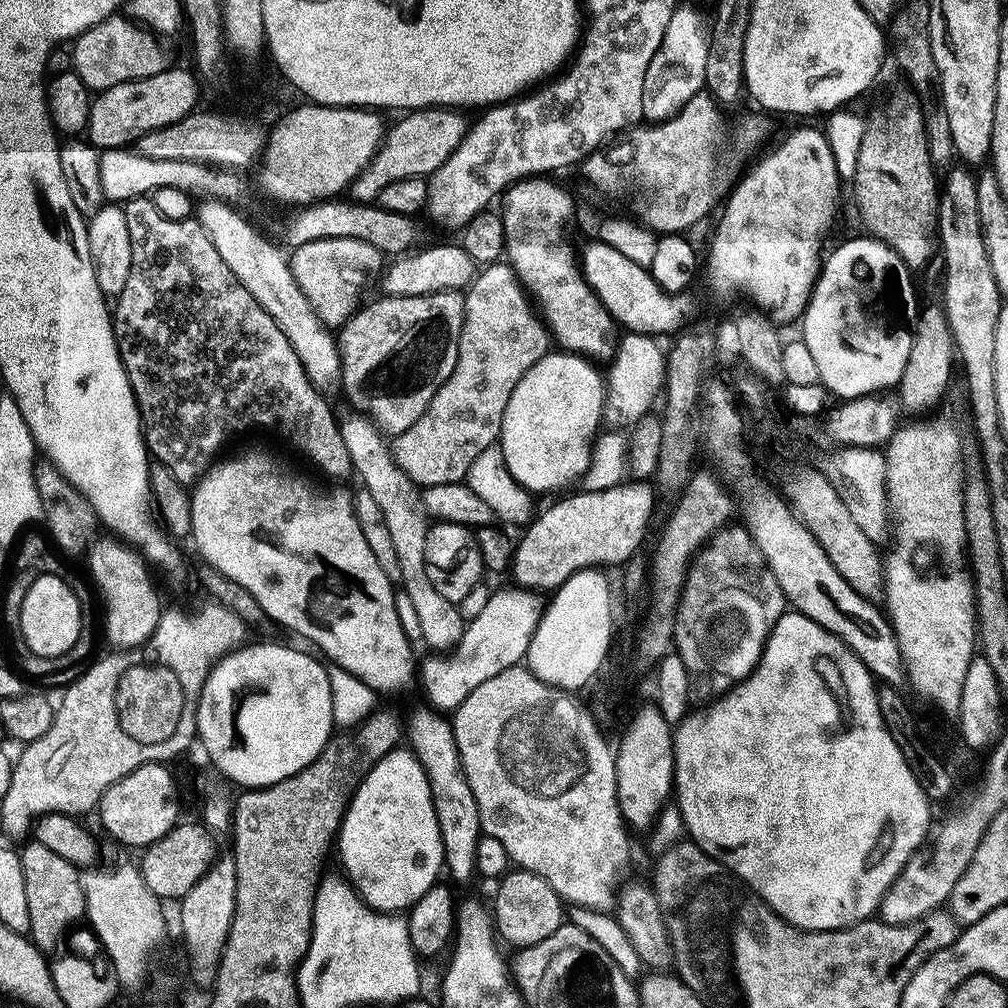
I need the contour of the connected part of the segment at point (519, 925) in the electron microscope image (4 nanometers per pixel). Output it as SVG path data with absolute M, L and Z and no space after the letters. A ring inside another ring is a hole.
M512 870L499 881L498 886L500 889L496 892L496 908L494 904L494 926L505 945L513 944L516 950L533 948L538 946L538 942L546 942L550 934L558 934L558 930L564 927L565 901L560 899L546 878L538 878L538 874L533 872Z

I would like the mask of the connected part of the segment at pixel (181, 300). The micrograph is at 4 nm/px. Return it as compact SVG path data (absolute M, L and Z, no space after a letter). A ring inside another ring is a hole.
M141 198L127 201L123 205L126 214L126 226L130 226L130 246L134 250L134 262L130 270L130 282L126 282L126 290L118 297L114 304L114 327L116 330L116 345L122 358L122 366L130 378L130 386L136 395L136 404L140 407L140 418L144 421L144 439L148 441L149 453L159 463L169 468L185 486L195 486L200 483L200 479L212 467L214 461L221 455L220 451L231 442L235 436L240 436L243 432L252 432L255 428L273 428L276 432L281 432L286 439L292 440L292 444L308 460L313 460L322 471L328 476L333 476L333 481L344 482L349 475L353 475L354 469L350 450L346 450L346 442L340 433L340 420L332 413L332 408L327 404L325 397L312 384L312 379L306 374L290 338L282 334L278 322L258 306L254 294L234 278L234 270L222 262L222 254L214 250L214 242L210 242L210 234L202 230L202 226L195 220L184 221L183 224L170 222L158 214L158 206L154 206L151 198Z

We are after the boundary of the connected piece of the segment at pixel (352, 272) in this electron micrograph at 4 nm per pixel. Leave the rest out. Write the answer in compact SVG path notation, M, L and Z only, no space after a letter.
M323 239L295 249L290 263L295 281L306 294L318 319L325 328L336 332L355 315L360 304L358 300L366 284L366 274L381 273L386 257L376 247L361 239Z

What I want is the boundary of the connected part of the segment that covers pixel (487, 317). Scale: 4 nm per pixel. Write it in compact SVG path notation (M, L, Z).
M497 262L489 264L477 275L472 281L472 287L467 289L464 297L464 329L462 330L462 338L460 339L460 361L456 367L456 373L442 386L442 390L438 390L438 394L434 398L434 402L430 406L430 410L422 419L416 423L413 428L406 430L406 434L395 437L394 440L394 455L397 466L405 472L421 489L427 490L434 486L450 486L451 484L462 484L467 481L468 471L478 462L478 458L482 458L482 454L486 454L486 450L497 447L500 439L500 431L504 425L506 418L506 406L510 406L510 398L514 394L514 390L518 390L518 382L522 382L522 378L526 378L526 374L530 374L530 370L534 366L538 366L538 362L542 362L542 358L549 355L550 333L548 325L534 311L533 301L530 299L529 293L526 291L519 278L516 276L516 271L511 264L507 262Z

